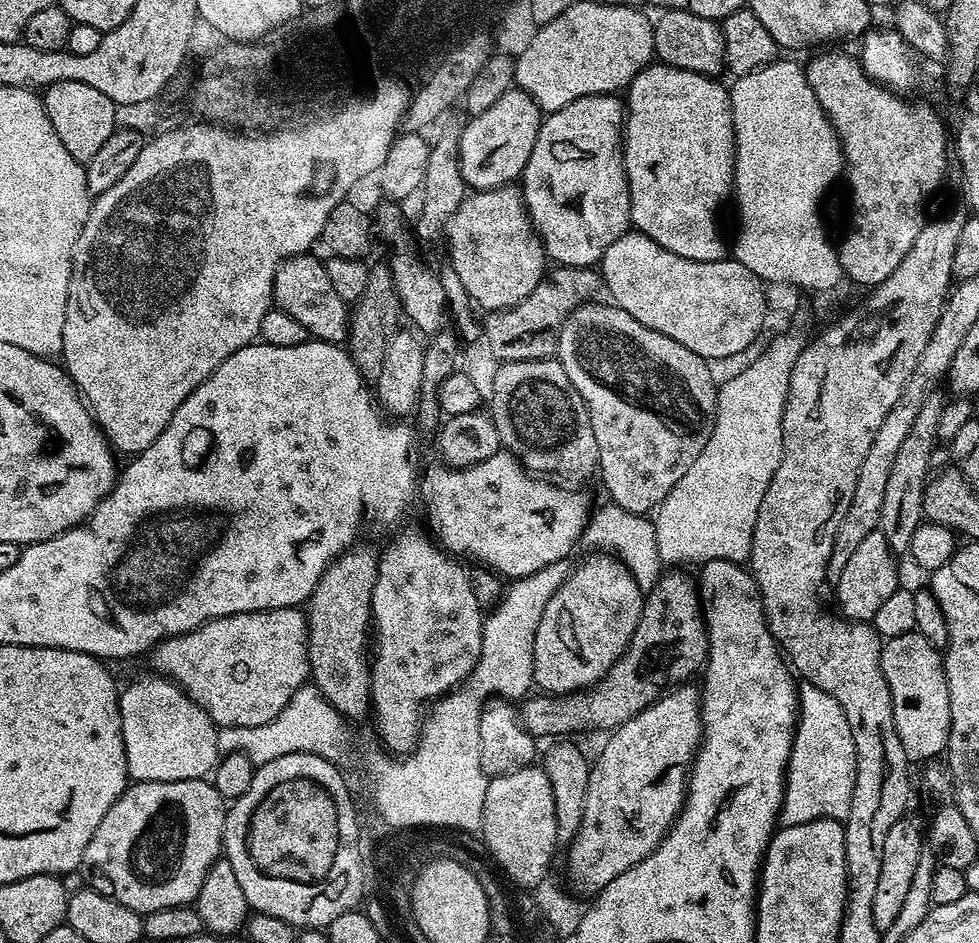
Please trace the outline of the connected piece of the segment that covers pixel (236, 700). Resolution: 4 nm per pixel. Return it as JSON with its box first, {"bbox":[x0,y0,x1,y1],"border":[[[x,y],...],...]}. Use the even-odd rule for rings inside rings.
{"bbox":[150,607,309,728],"border":[[[299,607],[275,608],[265,612],[243,612],[207,620],[181,636],[169,636],[150,653],[157,673],[169,677],[211,718],[212,723],[225,728],[249,728],[270,722],[294,698],[300,688],[309,683],[308,618]]]}

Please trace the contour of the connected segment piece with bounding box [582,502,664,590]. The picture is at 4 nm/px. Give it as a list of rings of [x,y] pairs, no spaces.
[[[604,502],[604,505],[597,512],[595,509],[589,515],[588,525],[584,527],[582,544],[583,547],[588,547],[588,550],[603,550],[605,553],[615,554],[625,564],[632,577],[636,580],[636,585],[642,590],[655,586],[662,575],[664,565],[661,563],[660,555],[658,554],[656,526],[647,515],[639,516],[628,510],[622,510],[622,506],[611,502]]]

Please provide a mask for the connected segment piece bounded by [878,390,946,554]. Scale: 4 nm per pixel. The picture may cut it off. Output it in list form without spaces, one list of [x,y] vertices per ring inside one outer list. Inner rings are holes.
[[[935,390],[922,402],[922,410],[918,410],[918,418],[915,419],[906,442],[902,442],[901,448],[898,449],[886,481],[878,531],[886,538],[893,554],[907,553],[910,538],[914,538],[914,530],[918,530],[924,520],[924,487],[928,485],[930,473],[933,471],[930,454],[934,453],[938,445],[936,431],[946,403],[945,397],[942,398],[939,394],[940,392]]]

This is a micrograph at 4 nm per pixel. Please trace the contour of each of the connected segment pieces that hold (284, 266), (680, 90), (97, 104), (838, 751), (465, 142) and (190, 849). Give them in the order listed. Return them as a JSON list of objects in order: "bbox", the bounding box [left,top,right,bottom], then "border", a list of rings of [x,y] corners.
[{"bbox":[272,254,349,344],"border":[[[312,254],[291,256],[278,266],[274,274],[272,299],[275,307],[281,308],[296,324],[305,328],[309,337],[326,340],[329,344],[340,344],[348,338],[349,305],[338,298],[324,269],[324,260],[315,260]]]},{"bbox":[624,62,736,262],"border":[[[653,62],[637,74],[626,89],[626,123],[624,125],[624,169],[628,175],[630,190],[630,206],[632,207],[632,228],[646,234],[658,246],[670,250],[670,254],[678,254],[682,258],[690,258],[694,262],[714,262],[725,259],[730,252],[730,244],[720,237],[720,211],[729,207],[734,196],[734,181],[736,179],[736,139],[734,138],[734,122],[732,107],[728,97],[729,89],[719,84],[719,79],[703,76],[690,70],[675,68],[669,64]]]},{"bbox":[42,82,117,162],"border":[[[54,82],[43,89],[42,99],[50,126],[54,126],[54,134],[62,138],[62,146],[66,146],[66,150],[70,150],[78,161],[87,162],[94,158],[94,154],[98,154],[98,149],[106,143],[106,138],[117,131],[117,105],[106,98],[106,94],[94,90],[94,86],[86,86],[86,82]]]},{"bbox":[778,682,856,826],"border":[[[807,682],[798,688],[798,715],[795,717],[792,752],[786,757],[786,783],[784,801],[778,806],[778,820],[784,826],[798,826],[802,822],[815,820],[847,820],[850,810],[850,798],[854,794],[856,777],[856,751],[854,738],[850,734],[850,722],[842,714],[842,706],[830,698],[818,686]]]},{"bbox":[460,86,542,190],"border":[[[515,86],[506,94],[502,94],[502,98],[498,98],[498,102],[490,106],[490,110],[482,110],[482,114],[471,117],[467,121],[469,124],[460,128],[461,176],[467,187],[472,190],[503,188],[519,181],[523,177],[524,167],[530,158],[530,150],[534,150],[541,119],[542,113],[540,107],[534,102],[534,98],[530,98],[530,94],[526,94]]]},{"bbox":[83,779,226,914],"border":[[[207,779],[129,783],[114,806],[106,810],[106,818],[98,822],[98,830],[94,830],[94,838],[90,838],[90,846],[84,851],[83,875],[96,879],[97,892],[112,896],[122,902],[122,906],[141,914],[170,906],[191,905],[202,890],[206,870],[210,870],[215,860],[221,859],[225,815],[226,802]]]}]

